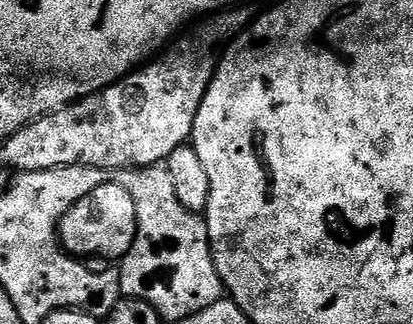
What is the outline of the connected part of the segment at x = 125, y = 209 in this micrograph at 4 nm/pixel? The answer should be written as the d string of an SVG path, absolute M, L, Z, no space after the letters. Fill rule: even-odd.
M112 183L95 187L61 216L59 240L66 253L78 259L108 257L120 259L131 250L134 235L134 216L131 196L123 187Z

